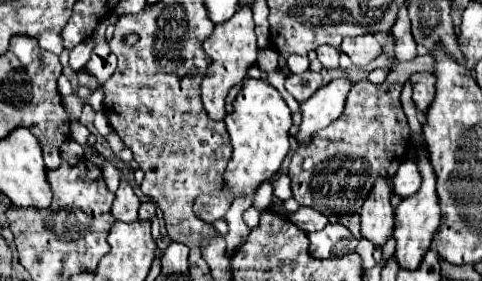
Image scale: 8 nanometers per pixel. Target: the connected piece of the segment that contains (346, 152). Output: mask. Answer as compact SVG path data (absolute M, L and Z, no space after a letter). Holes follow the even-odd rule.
M431 55L415 57L413 61L395 65L381 85L373 85L371 81L363 79L351 87L351 95L347 97L343 115L329 127L325 127L317 137L313 137L309 145L299 145L299 149L291 157L289 165L291 191L293 197L299 201L299 205L313 207L315 193L327 195L331 187L339 187L337 183L343 179L337 179L335 175L341 171L345 175L345 163L363 163L363 171L369 171L369 175L363 173L365 195L371 191L369 185L373 185L379 177L385 177L387 181L395 177L399 165L403 163L403 143L405 143L405 157L409 147L409 125L399 101L403 89L401 85L405 85L409 75L413 73L432 72L434 65L435 60ZM365 163L369 163L369 169L365 169Z

